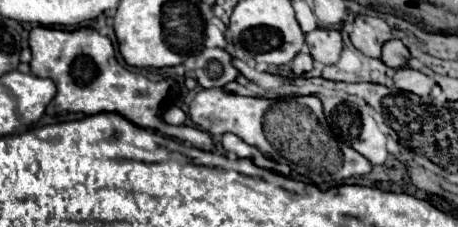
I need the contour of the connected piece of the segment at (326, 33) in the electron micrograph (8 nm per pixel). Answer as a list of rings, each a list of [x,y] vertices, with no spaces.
[[[315,28],[313,32],[307,34],[307,46],[311,50],[313,60],[321,64],[337,64],[343,48],[343,40],[337,30]]]

